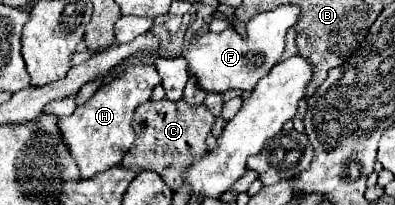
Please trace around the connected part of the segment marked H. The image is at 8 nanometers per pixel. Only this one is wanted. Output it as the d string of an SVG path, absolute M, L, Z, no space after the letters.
M136 64L126 66L122 74L118 74L108 84L100 86L90 100L86 100L82 106L76 108L72 116L58 118L58 126L62 130L62 136L66 144L70 146L70 154L80 166L82 178L92 178L98 172L110 170L118 166L124 158L124 154L134 144L134 132L132 132L132 116L134 110L150 100L154 86L160 84L160 76L154 66L150 64Z

